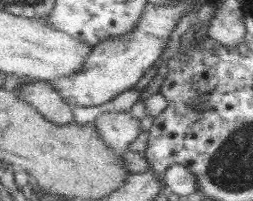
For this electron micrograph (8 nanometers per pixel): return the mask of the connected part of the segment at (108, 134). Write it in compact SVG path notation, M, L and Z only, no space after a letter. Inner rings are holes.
M105 112L95 123L108 146L117 153L126 153L128 146L140 136L140 121L126 112Z

